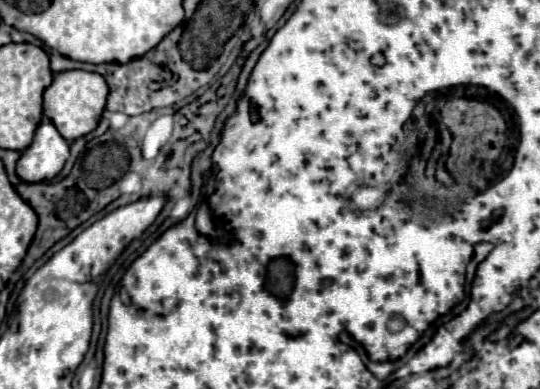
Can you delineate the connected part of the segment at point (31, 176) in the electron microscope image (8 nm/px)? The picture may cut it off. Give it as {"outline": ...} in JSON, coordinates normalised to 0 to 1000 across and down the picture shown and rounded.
{"outline":[[[80,303],[65,334],[65,355],[31,411],[31,452],[46,468],[76,468],[113,442],[128,406],[128,365],[94,324],[91,303]]]}

